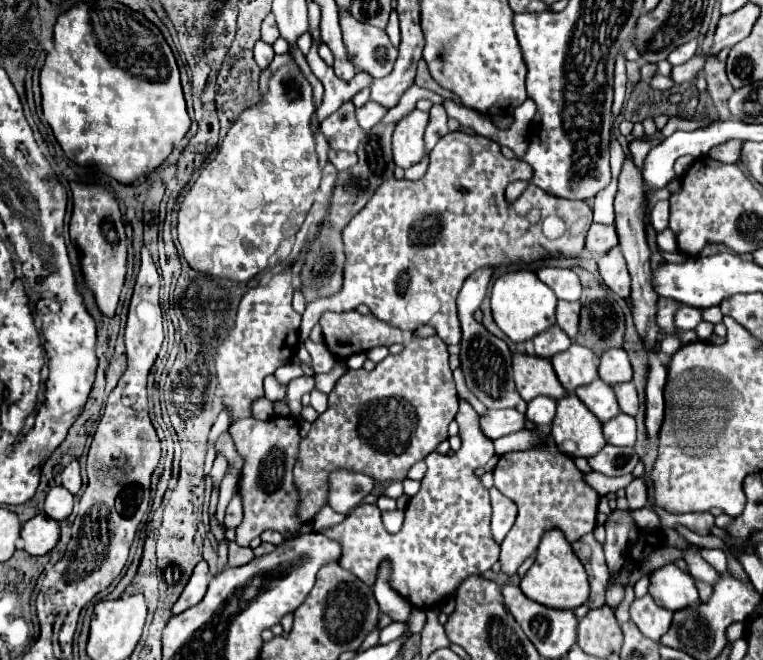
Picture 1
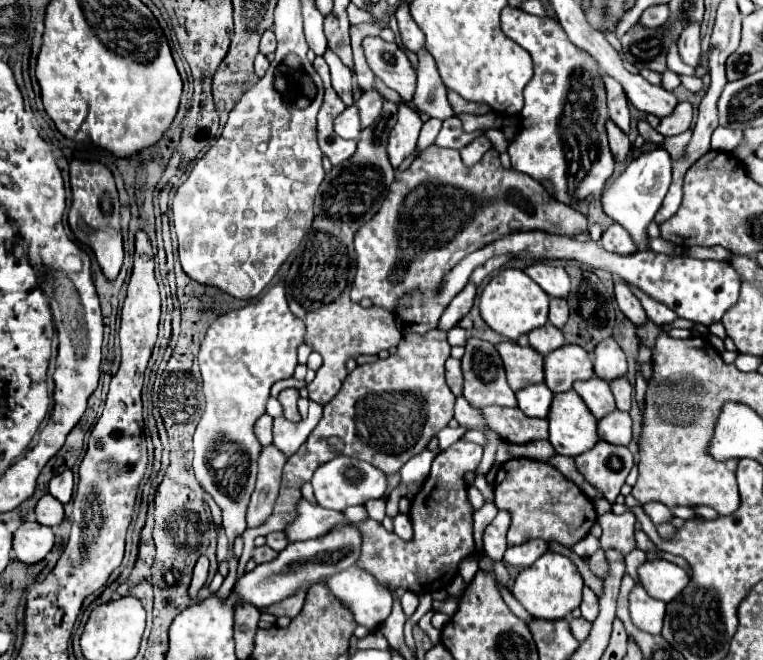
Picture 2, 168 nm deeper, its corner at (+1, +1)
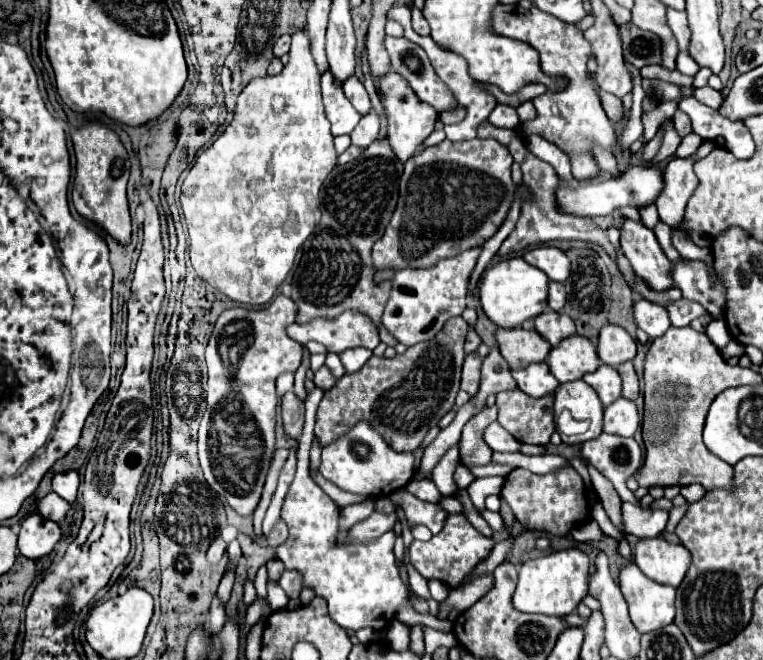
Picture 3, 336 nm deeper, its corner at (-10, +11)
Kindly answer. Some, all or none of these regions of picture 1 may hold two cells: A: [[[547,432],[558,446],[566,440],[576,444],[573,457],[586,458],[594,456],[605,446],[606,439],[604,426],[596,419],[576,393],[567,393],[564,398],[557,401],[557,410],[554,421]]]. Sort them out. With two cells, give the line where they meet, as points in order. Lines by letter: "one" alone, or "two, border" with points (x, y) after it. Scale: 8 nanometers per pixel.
A: one

